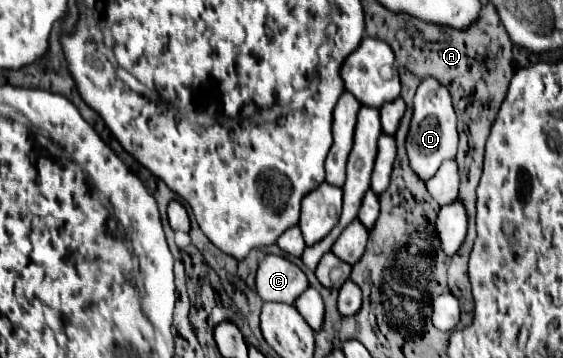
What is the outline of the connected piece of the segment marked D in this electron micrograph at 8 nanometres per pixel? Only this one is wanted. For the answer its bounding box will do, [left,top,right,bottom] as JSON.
[406,78,458,182]

